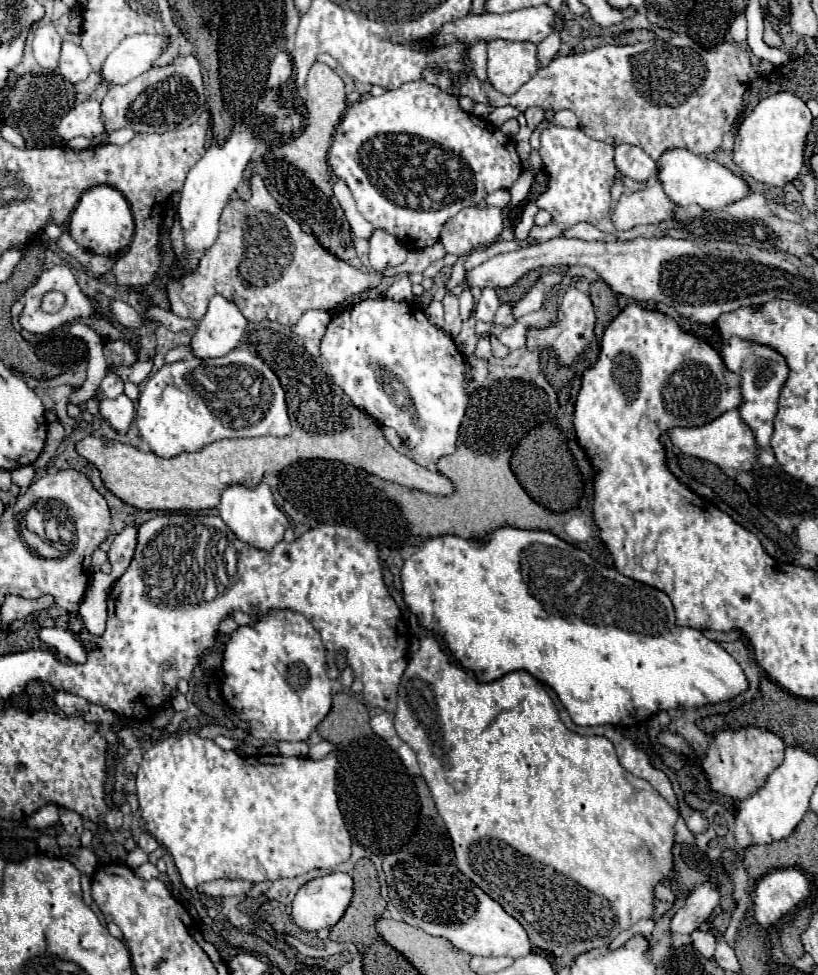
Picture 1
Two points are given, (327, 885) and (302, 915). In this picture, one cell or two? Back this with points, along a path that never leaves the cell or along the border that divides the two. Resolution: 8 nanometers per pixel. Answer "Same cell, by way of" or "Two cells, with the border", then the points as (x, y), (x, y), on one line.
Same cell, by way of (318, 897)

